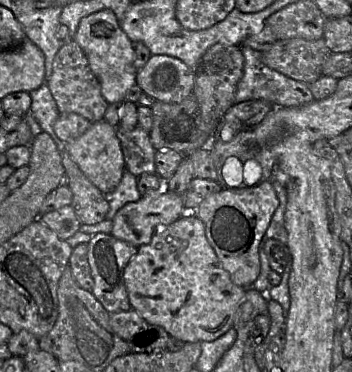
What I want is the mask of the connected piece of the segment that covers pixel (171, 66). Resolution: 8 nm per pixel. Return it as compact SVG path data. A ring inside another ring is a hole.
M151 55L137 71L136 85L154 100L181 103L192 96L194 71L175 57Z

